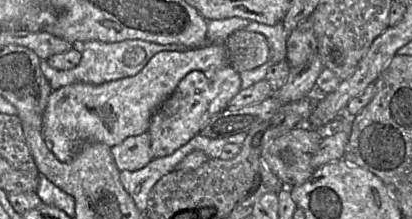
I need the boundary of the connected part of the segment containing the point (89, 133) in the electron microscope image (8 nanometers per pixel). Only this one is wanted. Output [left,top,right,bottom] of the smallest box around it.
[43,44,228,162]

